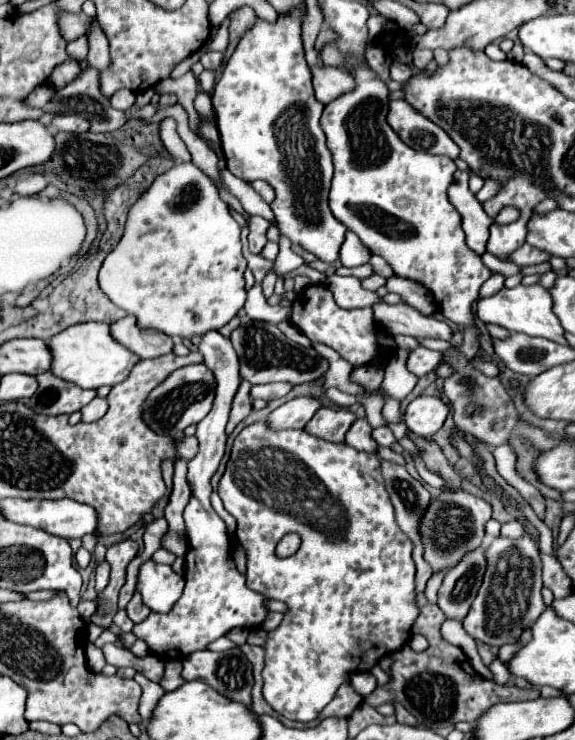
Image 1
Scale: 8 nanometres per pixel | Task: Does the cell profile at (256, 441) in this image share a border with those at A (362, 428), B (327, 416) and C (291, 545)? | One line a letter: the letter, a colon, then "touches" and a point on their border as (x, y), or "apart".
A: touches (359, 449)
B: touches (322, 437)
C: touches (280, 540)

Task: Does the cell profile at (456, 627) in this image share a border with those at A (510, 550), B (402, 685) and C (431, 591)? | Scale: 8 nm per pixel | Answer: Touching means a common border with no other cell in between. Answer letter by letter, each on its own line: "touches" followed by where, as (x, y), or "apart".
A: touches (467, 631)
B: touches (464, 653)
C: apart

